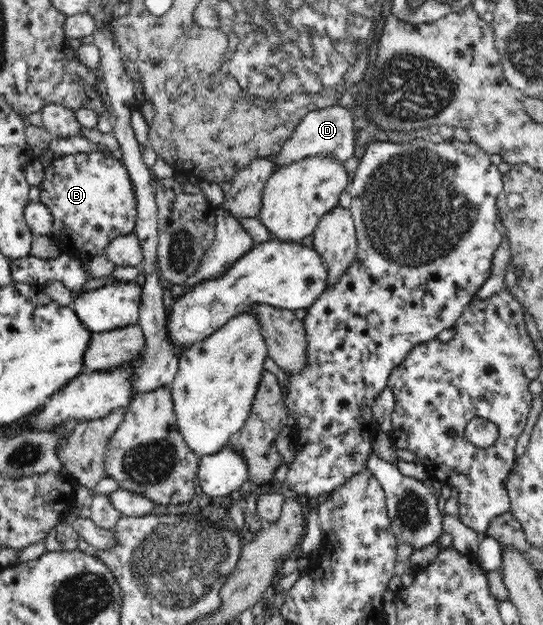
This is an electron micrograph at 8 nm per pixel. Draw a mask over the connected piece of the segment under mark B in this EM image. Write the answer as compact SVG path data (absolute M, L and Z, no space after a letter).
M102 149L56 157L50 166L46 166L39 190L40 203L52 213L52 237L59 250L80 262L92 256L103 256L104 248L114 238L135 232L137 201L134 186L118 154Z

